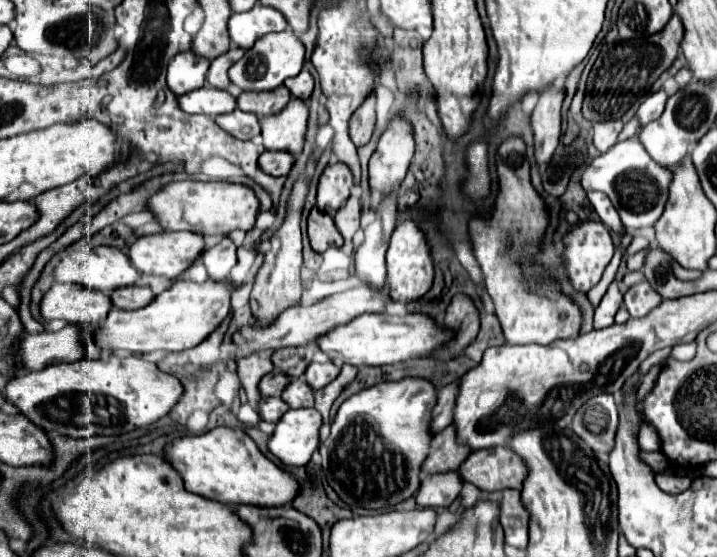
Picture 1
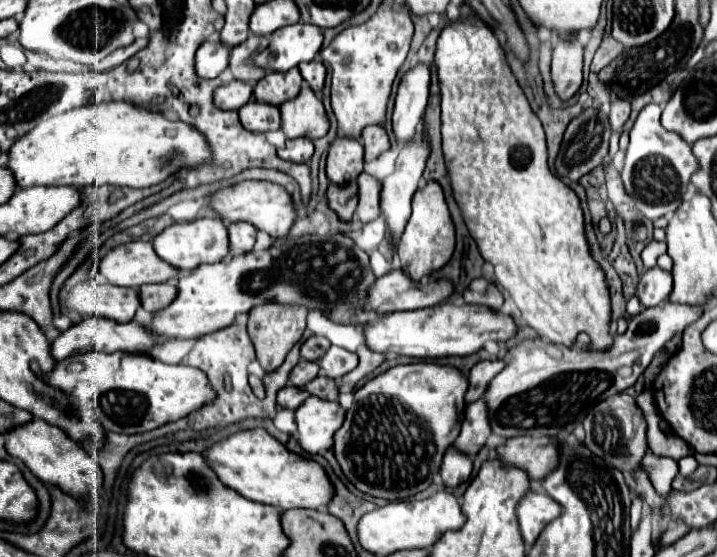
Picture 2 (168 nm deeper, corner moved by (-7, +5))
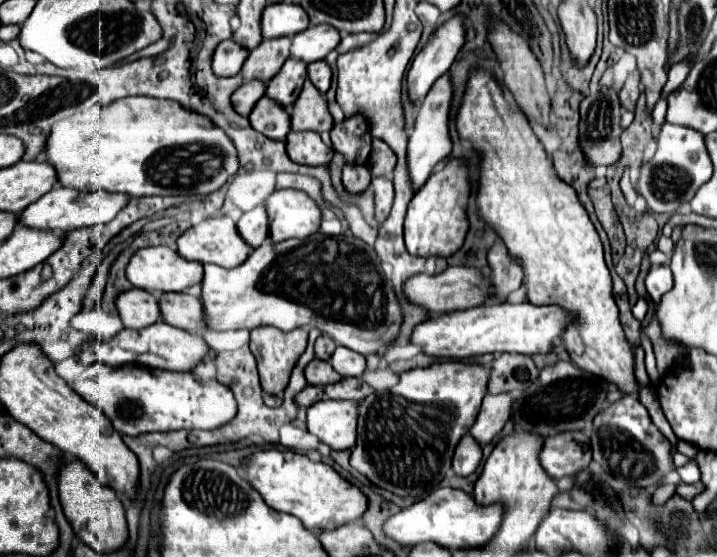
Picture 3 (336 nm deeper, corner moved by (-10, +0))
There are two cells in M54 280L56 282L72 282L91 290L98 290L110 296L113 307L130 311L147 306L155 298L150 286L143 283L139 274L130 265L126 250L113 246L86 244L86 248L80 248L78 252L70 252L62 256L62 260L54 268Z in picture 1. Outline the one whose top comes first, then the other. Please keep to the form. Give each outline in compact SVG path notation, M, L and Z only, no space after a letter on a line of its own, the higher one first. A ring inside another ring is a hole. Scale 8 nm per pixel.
M90 243L86 244L86 248L80 248L78 252L70 252L70 254L62 256L62 260L54 268L54 280L56 282L72 282L72 284L78 284L109 295L116 288L140 282L142 277L130 265L126 250Z
M143 281L122 286L109 294L113 307L130 311L147 306L155 298L155 294Z

